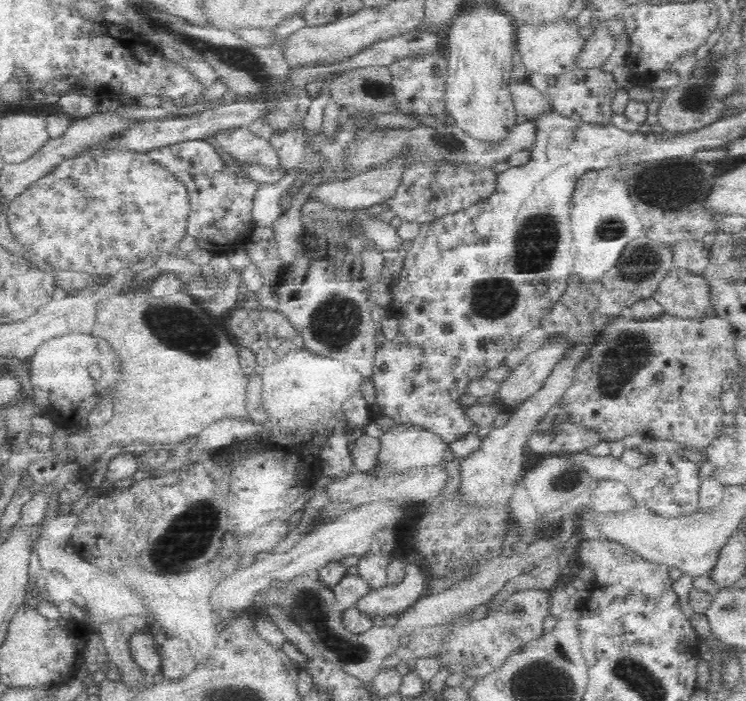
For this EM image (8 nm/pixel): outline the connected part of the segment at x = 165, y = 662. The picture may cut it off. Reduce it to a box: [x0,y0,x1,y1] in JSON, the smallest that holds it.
[158,637,198,680]

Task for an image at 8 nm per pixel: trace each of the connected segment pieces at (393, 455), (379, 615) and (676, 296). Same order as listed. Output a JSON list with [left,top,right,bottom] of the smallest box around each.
[[370,423,450,475],[352,558,426,622],[653,266,710,317]]

